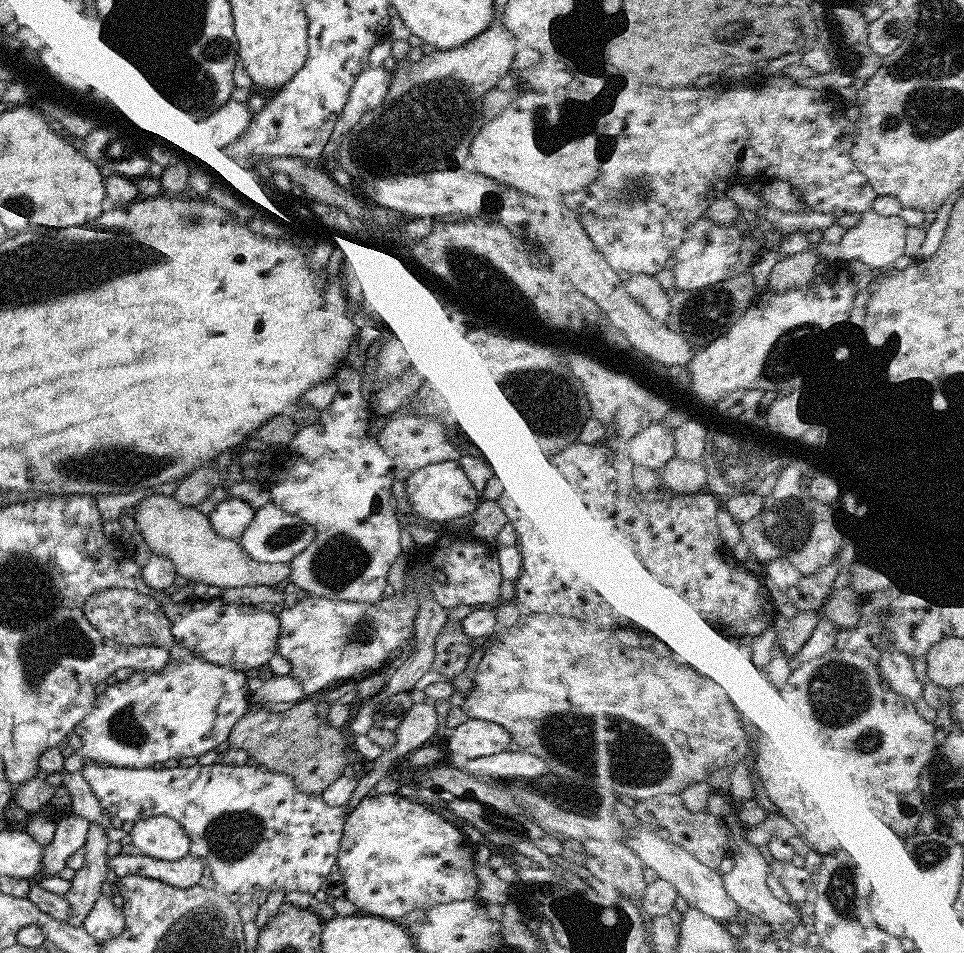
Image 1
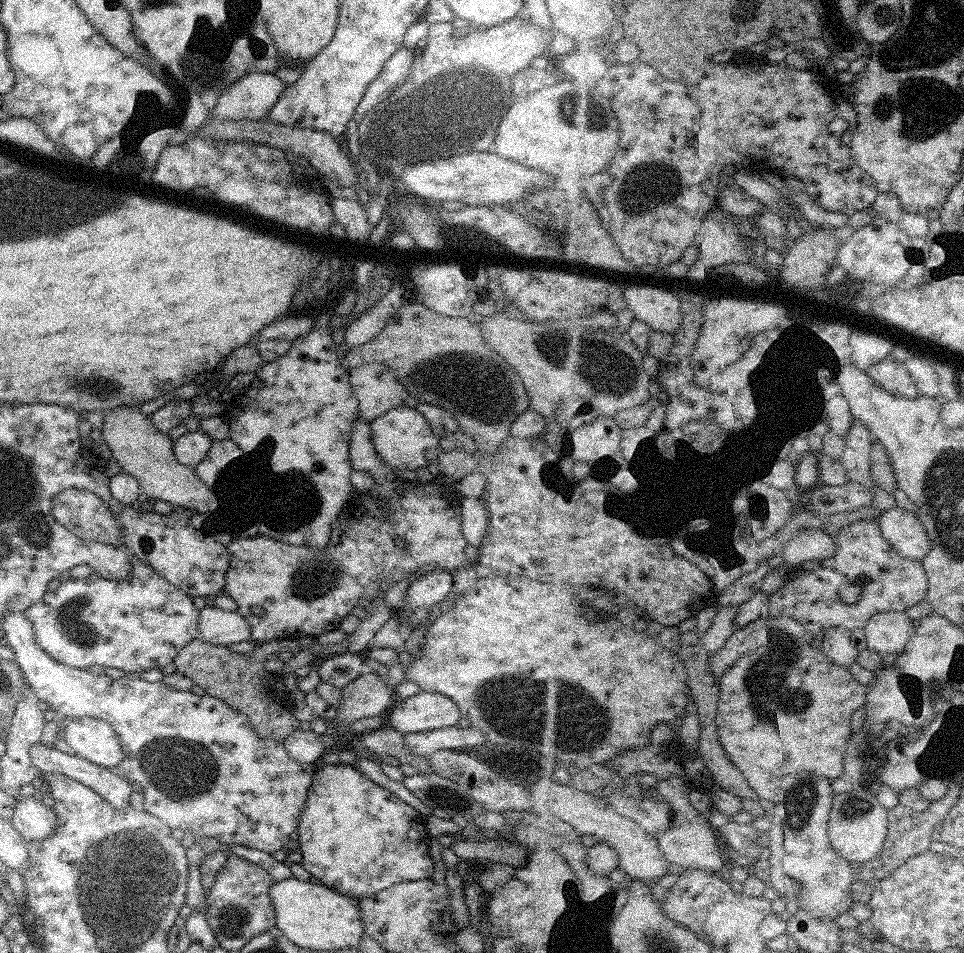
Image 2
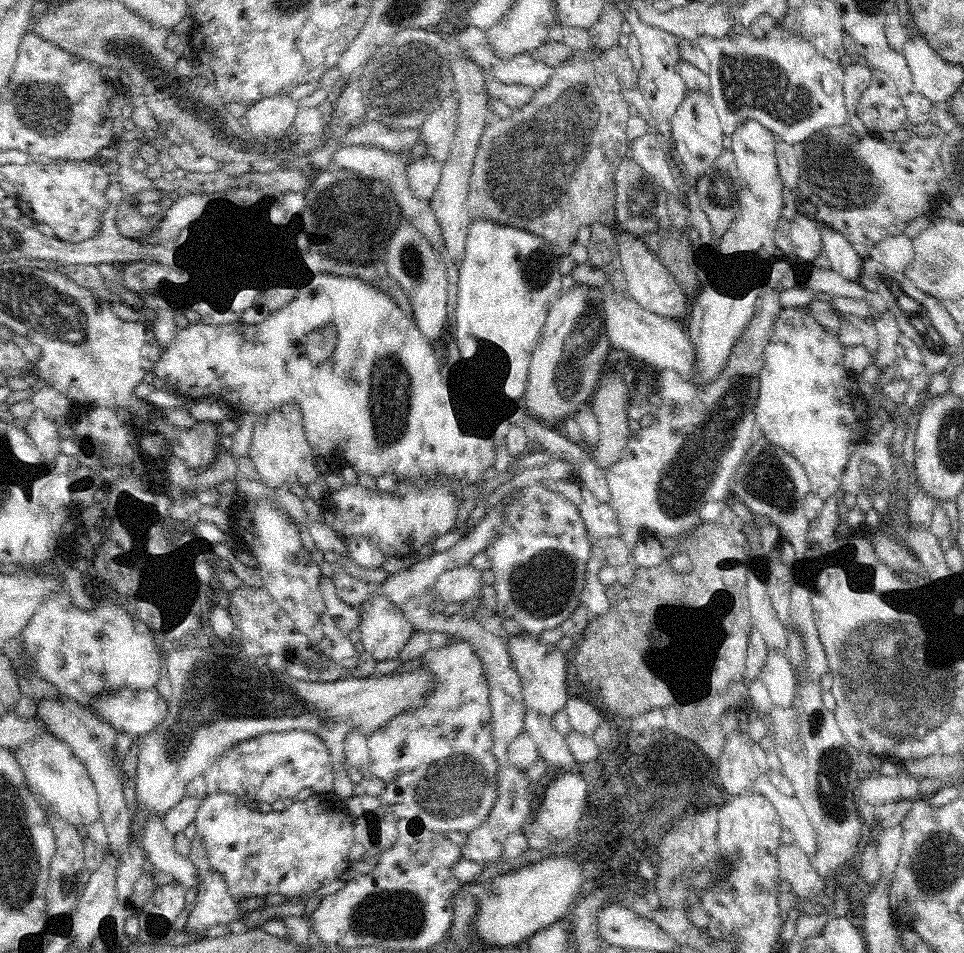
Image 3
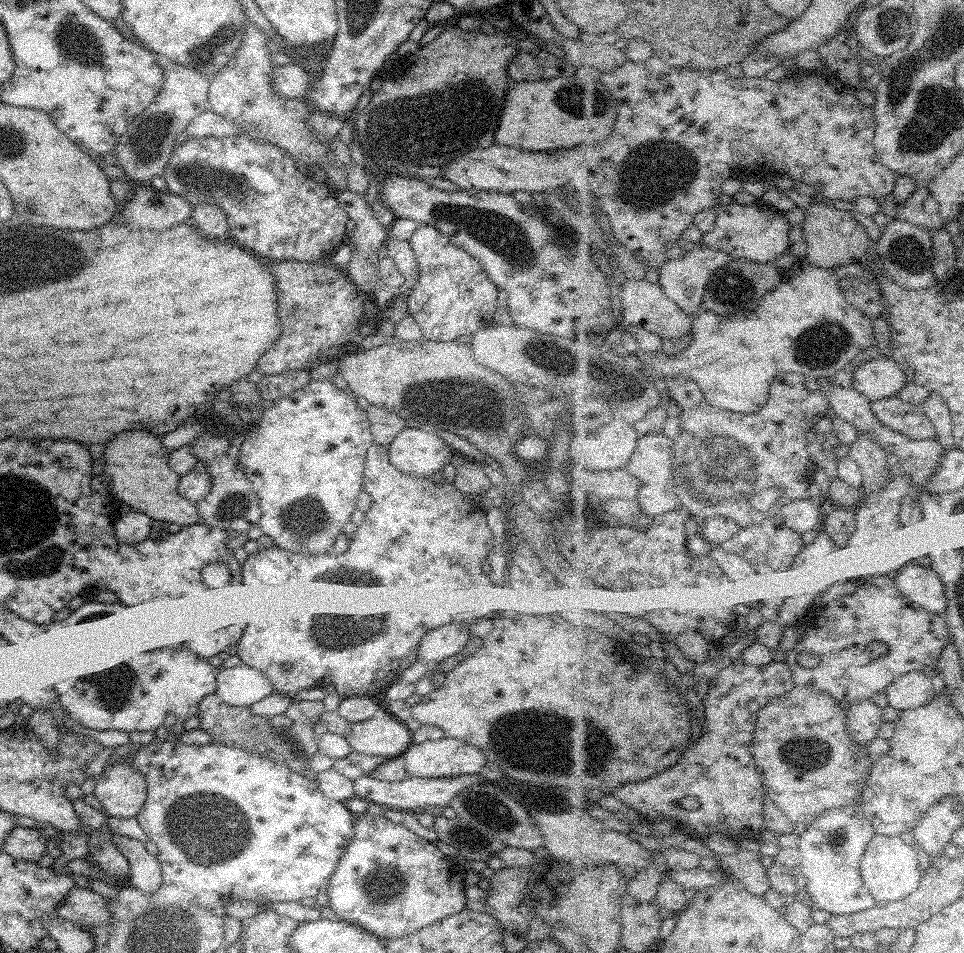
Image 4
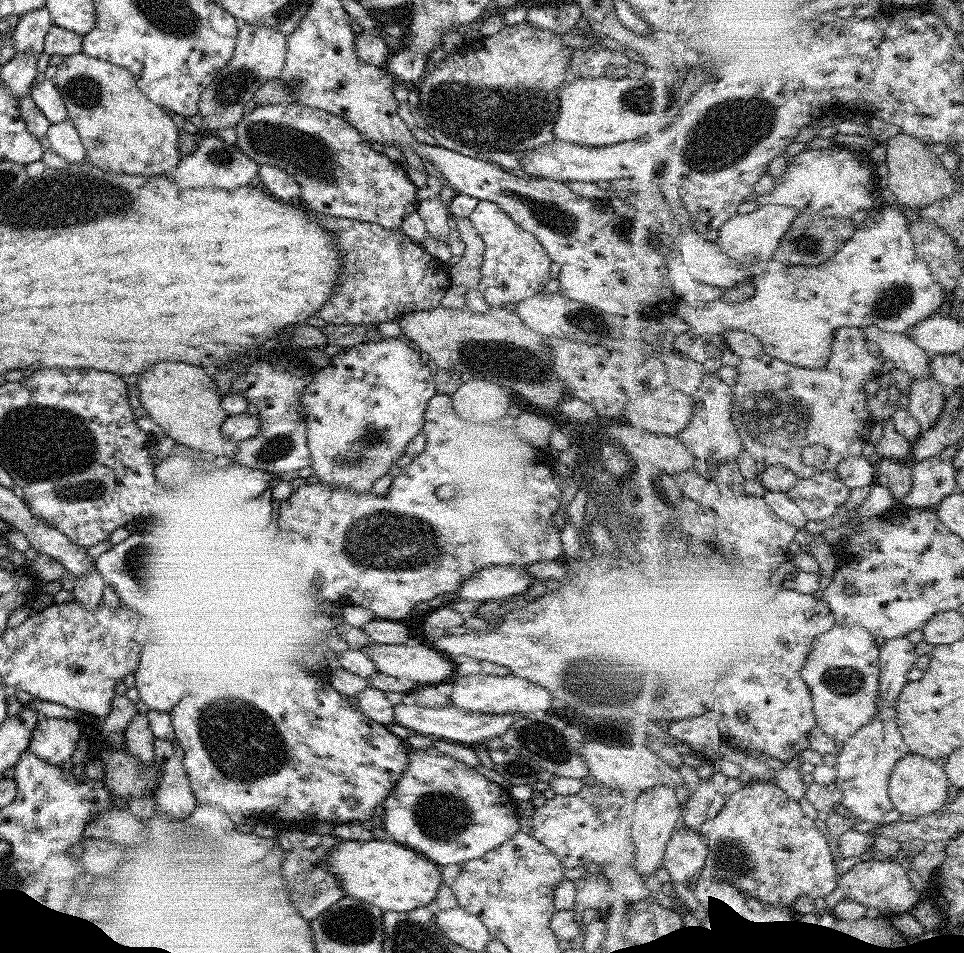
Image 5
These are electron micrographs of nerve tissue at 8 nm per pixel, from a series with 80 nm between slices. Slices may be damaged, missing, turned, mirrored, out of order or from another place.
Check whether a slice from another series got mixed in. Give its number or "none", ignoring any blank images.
3

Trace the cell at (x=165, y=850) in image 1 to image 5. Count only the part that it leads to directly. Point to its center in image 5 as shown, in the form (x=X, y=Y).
(x=161, y=677)

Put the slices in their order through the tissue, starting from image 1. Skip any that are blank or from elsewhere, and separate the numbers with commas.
1, 2, 4, 5

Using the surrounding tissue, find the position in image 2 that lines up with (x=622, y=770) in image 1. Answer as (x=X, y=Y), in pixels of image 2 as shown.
(x=568, y=738)

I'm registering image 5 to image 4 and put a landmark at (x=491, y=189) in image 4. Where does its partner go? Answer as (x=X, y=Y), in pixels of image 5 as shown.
(x=552, y=178)

